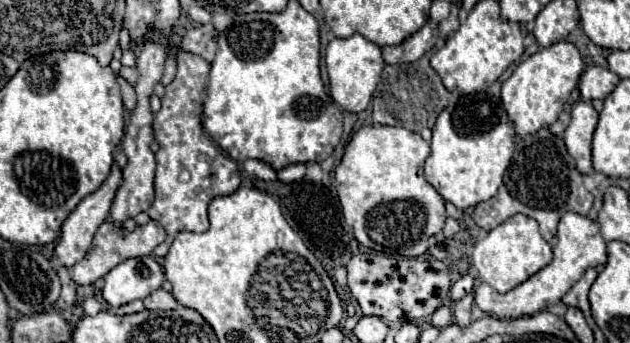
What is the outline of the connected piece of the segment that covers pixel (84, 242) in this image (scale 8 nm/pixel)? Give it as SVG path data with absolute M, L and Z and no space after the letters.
M113 164L111 176L103 182L103 186L101 186L97 192L93 192L93 194L89 194L87 198L83 198L83 200L79 202L79 206L77 206L77 208L69 214L69 218L63 222L63 226L61 226L61 236L59 236L57 244L55 244L55 258L59 260L61 266L71 268L75 262L79 262L79 260L85 256L85 252L89 250L89 246L91 246L91 242L93 242L93 236L95 236L97 228L109 218L111 202L113 202L113 198L115 198L115 190L119 188L119 182L123 182L123 172L121 172L121 168L119 168L117 164Z

